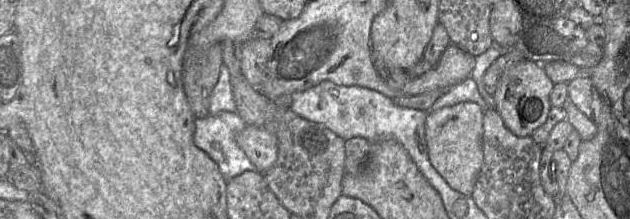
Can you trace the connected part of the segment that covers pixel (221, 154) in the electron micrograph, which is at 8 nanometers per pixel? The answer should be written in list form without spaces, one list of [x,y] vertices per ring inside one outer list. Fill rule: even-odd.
[[[229,70],[220,71],[219,79],[212,92],[210,114],[196,119],[194,143],[218,166],[223,177],[229,181],[245,171],[257,171],[245,152],[237,143],[237,135],[246,128],[246,123],[237,112]]]

